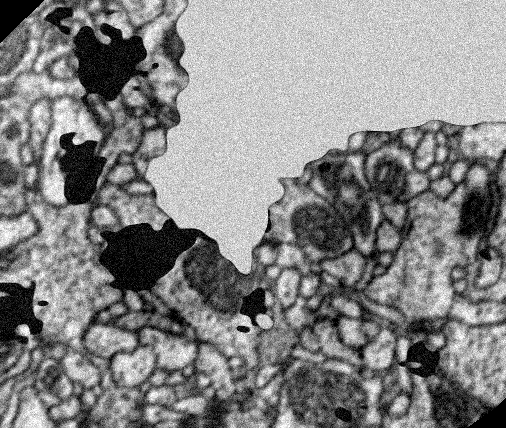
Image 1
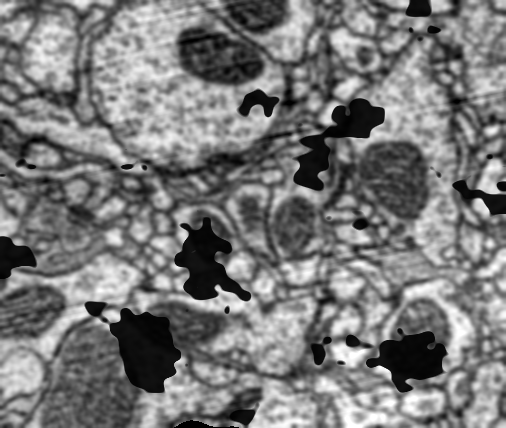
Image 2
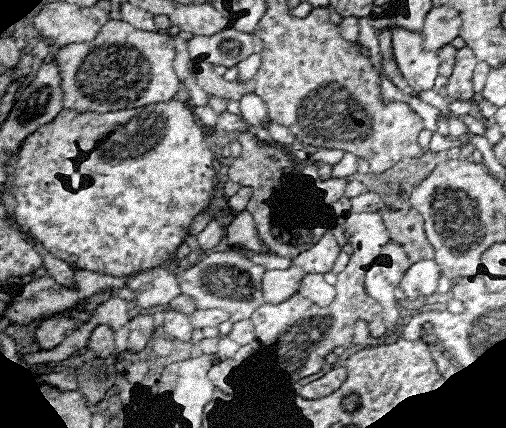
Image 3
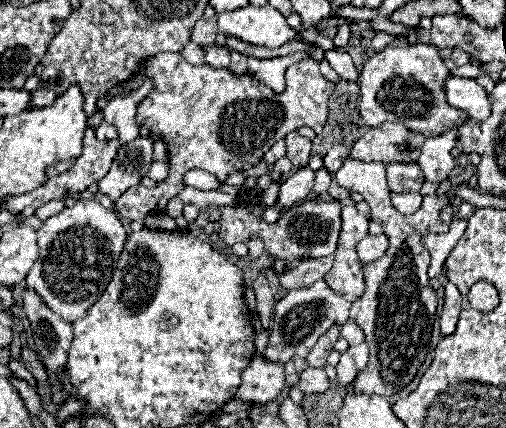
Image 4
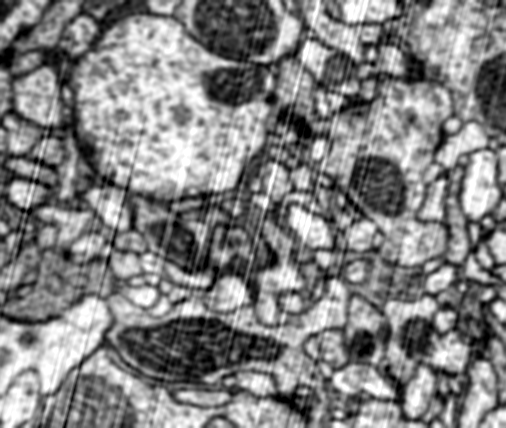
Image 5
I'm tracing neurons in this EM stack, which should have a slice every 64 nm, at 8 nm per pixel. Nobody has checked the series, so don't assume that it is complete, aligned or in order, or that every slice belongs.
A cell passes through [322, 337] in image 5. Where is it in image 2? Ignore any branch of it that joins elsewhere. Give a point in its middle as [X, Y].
[348, 324]

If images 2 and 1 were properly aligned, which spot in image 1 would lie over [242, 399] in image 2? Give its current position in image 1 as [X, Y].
[487, 309]

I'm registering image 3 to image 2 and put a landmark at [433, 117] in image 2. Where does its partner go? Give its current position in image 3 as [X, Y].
[325, 47]

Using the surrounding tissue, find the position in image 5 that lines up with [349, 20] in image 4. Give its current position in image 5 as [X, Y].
[489, 284]

